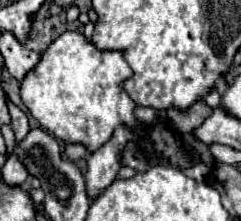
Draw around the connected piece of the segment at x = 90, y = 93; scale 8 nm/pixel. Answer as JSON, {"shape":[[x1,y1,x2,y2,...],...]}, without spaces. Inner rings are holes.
{"shape":[[63,32,41,54,37,66,29,70,21,82,21,100,39,120,41,128,55,138,73,144,81,142,95,152,103,146,117,126,143,124,135,120,135,102,121,88,121,82,131,76,131,68,119,52,101,52,85,40,81,32]]}

